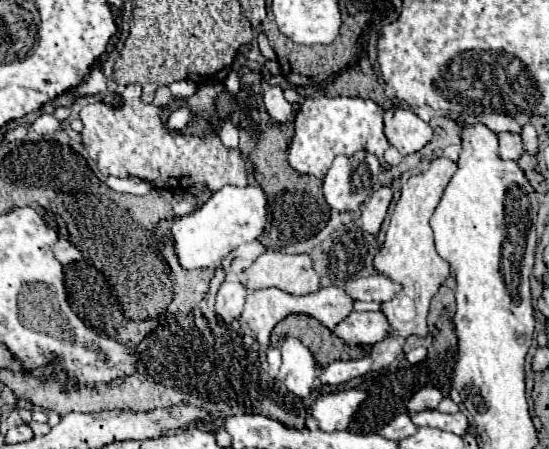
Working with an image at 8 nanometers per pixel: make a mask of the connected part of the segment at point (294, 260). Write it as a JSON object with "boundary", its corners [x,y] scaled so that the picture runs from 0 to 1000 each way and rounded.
{"boundary":[[[483,559],[450,604],[450,644],[505,639],[530,657],[563,657],[581,644],[581,612],[566,590],[566,572],[526,568],[512,559]]]}

